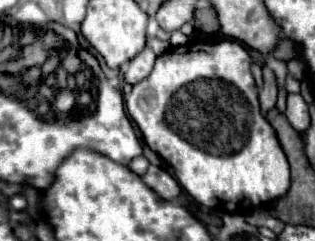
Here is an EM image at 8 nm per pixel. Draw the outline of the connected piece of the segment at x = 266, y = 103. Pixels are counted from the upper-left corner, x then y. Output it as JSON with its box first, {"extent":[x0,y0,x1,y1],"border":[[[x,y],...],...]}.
{"extent":[260,67,278,115],"border":[[[264,67],[264,87],[260,91],[260,109],[262,109],[264,115],[270,109],[274,109],[274,105],[276,105],[276,93],[278,93],[276,79],[274,79],[272,71],[268,67]]]}

